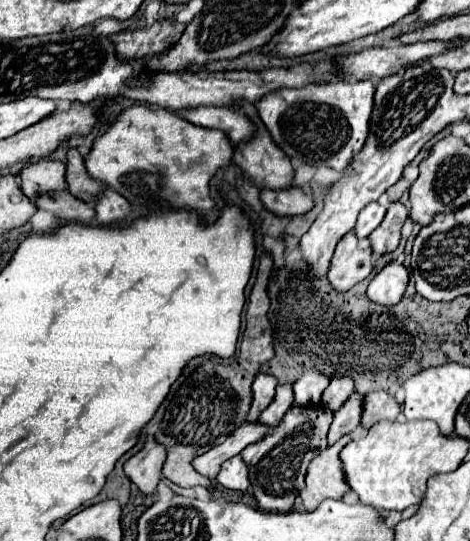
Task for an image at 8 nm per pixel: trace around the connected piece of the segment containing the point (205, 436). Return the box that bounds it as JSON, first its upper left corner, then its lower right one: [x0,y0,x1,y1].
[155,251,273,487]

